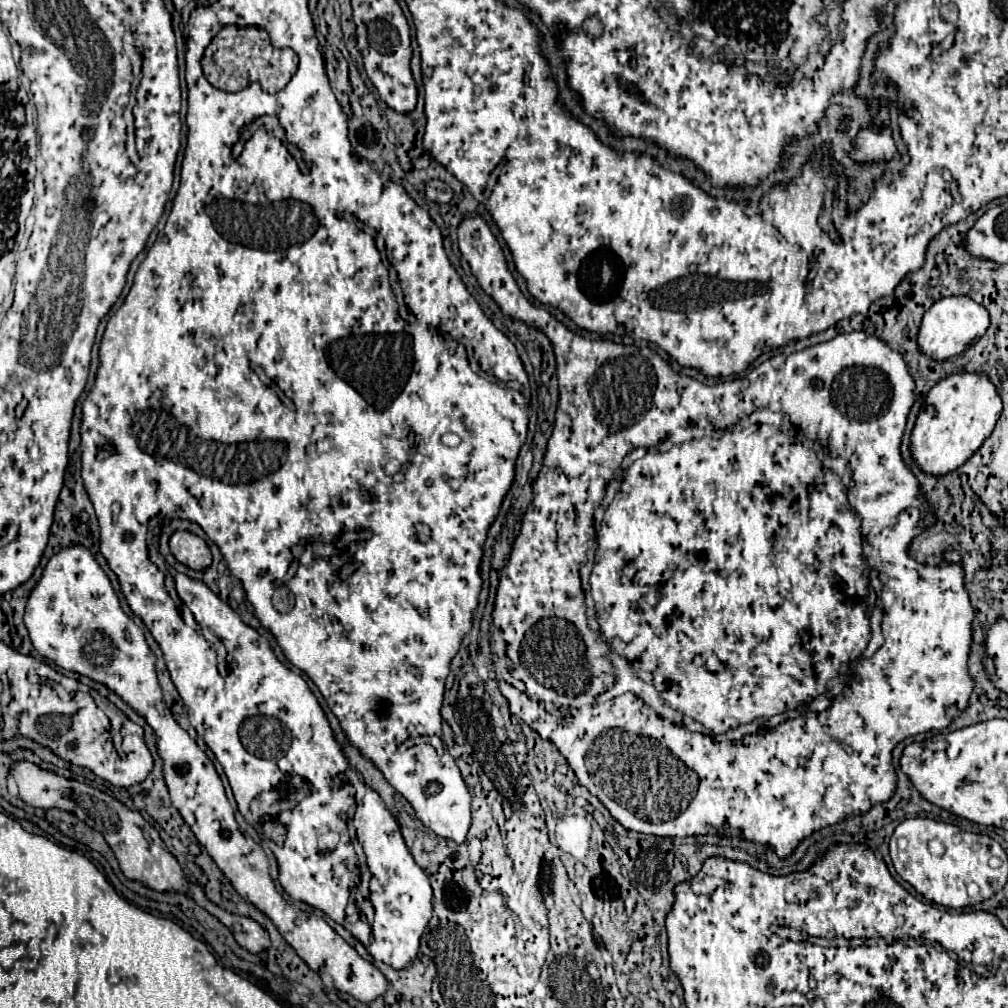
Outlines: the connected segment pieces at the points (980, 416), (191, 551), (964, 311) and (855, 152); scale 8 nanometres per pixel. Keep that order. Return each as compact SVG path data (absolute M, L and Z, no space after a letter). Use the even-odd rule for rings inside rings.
M956 372L940 380L926 398L910 436L916 464L928 474L948 474L962 466L992 434L1002 412L998 388L984 372Z
M174 532L170 538L170 550L174 558L186 564L190 570L202 572L212 564L212 554L208 544L190 532Z
M948 296L942 298L938 302L932 304L930 310L926 310L922 324L920 324L920 332L918 332L918 342L920 342L920 350L934 358L934 360L946 360L950 356L962 354L968 346L972 346L974 342L978 342L986 330L990 326L990 314L988 310L974 302L970 296Z
M868 128L858 134L856 146L852 148L852 156L858 162L870 162L870 160L888 160L898 154L890 130Z

